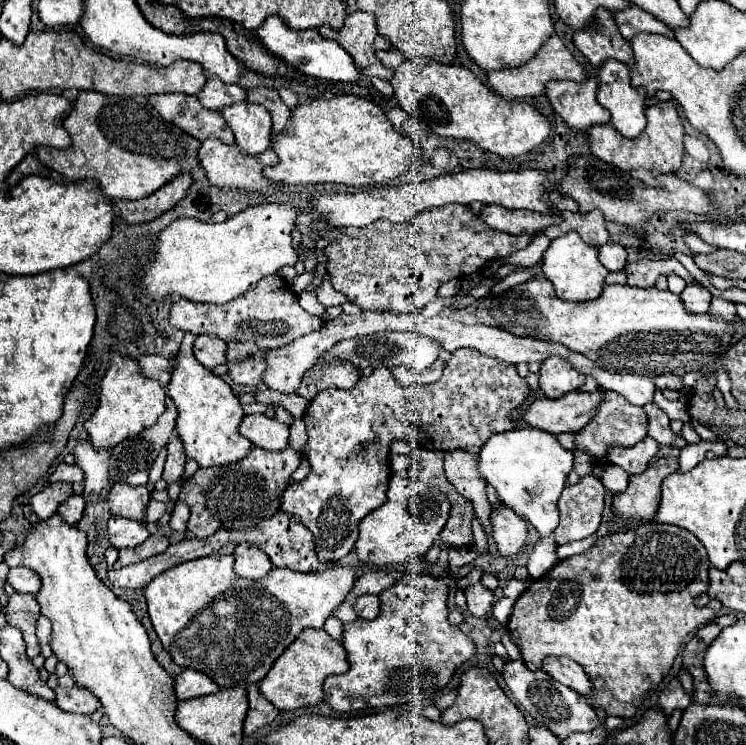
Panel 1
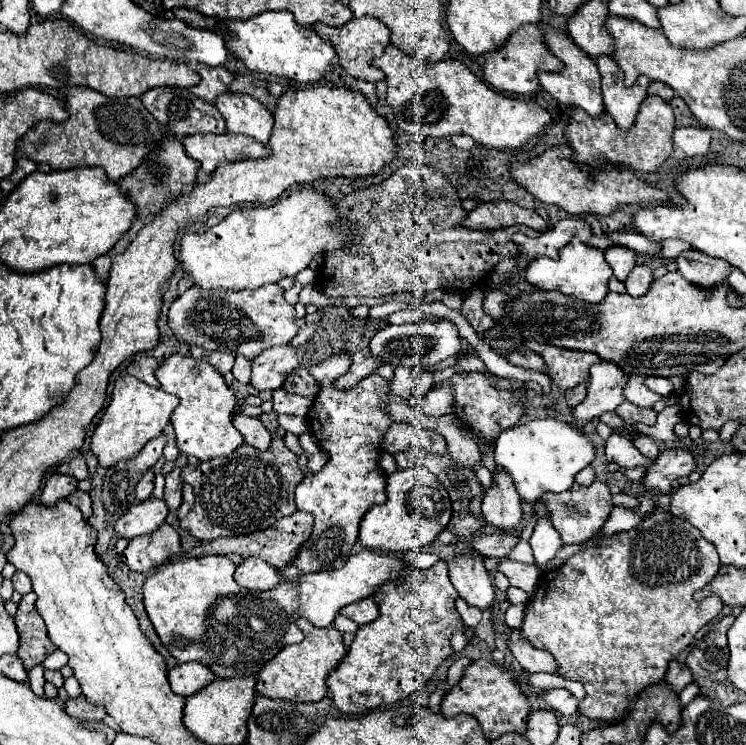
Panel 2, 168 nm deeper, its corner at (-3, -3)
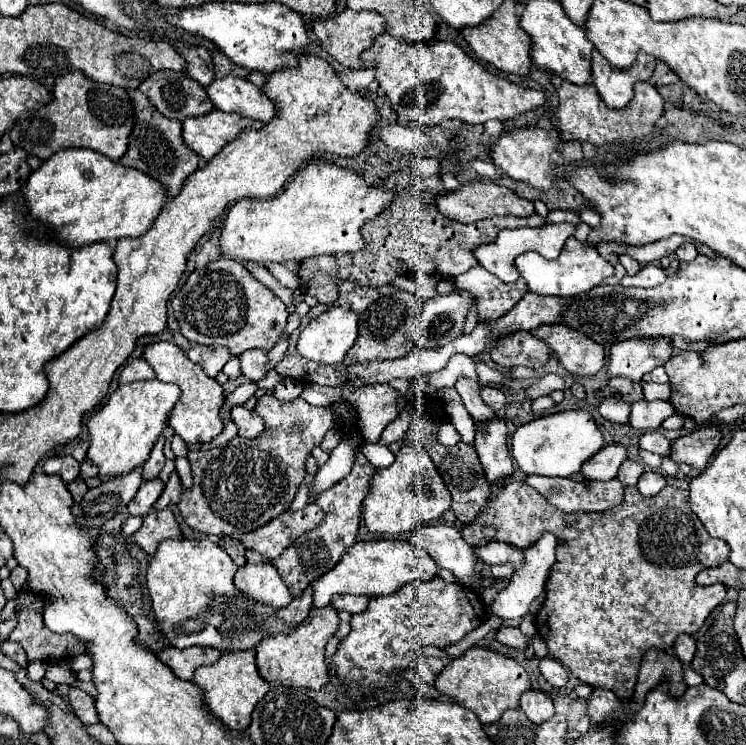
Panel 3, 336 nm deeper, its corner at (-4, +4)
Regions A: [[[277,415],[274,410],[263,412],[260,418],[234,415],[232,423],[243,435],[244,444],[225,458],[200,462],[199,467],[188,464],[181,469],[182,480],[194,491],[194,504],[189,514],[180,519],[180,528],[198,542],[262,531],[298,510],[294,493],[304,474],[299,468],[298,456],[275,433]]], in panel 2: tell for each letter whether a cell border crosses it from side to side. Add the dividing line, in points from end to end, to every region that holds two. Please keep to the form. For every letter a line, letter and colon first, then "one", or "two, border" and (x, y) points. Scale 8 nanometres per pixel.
A: two, border (260, 418), (271, 435), (271, 442), (268, 448), (260, 450), (249, 444), (244, 444)

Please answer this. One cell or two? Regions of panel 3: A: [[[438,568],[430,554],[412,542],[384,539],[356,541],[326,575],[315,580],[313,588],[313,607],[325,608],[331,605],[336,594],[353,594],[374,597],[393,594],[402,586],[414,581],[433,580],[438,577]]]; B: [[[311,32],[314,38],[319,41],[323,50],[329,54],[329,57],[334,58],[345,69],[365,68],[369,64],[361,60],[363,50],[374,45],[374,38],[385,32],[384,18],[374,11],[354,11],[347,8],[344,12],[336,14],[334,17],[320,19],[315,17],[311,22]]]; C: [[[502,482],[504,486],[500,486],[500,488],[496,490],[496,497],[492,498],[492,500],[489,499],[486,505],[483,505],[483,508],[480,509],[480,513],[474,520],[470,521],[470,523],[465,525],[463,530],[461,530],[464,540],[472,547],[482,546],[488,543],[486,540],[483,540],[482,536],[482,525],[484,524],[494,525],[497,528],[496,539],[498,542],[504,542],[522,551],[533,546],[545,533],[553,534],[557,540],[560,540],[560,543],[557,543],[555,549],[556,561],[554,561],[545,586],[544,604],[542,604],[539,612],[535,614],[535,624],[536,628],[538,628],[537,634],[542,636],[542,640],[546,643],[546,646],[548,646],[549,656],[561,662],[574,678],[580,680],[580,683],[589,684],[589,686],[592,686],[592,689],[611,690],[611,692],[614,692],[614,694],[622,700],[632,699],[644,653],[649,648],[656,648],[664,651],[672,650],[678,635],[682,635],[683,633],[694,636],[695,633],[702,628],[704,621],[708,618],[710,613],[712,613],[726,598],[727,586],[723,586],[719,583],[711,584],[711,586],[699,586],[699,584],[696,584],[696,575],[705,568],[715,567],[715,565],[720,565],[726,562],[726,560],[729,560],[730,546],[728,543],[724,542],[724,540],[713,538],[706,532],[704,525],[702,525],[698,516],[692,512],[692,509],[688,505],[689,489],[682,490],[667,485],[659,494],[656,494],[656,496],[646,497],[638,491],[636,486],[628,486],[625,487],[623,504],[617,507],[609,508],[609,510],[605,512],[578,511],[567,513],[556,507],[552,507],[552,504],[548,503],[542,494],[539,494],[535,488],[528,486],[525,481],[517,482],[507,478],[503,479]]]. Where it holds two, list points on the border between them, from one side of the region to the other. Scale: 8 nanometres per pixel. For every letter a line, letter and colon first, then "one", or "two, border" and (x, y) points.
A: one
B: one
C: one

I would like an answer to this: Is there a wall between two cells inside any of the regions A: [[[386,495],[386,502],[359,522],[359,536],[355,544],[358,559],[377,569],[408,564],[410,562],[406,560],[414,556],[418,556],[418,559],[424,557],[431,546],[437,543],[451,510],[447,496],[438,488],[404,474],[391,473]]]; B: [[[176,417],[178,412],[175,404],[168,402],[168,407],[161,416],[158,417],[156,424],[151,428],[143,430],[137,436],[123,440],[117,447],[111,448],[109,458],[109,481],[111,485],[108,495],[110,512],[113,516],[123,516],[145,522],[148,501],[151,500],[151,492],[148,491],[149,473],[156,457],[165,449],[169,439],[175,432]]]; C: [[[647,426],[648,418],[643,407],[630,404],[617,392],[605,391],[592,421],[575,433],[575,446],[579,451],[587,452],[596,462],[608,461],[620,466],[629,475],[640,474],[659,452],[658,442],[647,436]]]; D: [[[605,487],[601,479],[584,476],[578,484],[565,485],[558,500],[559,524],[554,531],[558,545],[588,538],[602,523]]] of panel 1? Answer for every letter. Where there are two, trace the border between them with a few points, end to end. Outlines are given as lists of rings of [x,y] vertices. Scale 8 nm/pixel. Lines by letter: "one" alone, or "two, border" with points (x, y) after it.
A: one
B: two, border (111, 485), (116, 482), (129, 485), (144, 485)
C: two, border (647, 436), (631, 446), (613, 444), (606, 452), (606, 460)
D: one

